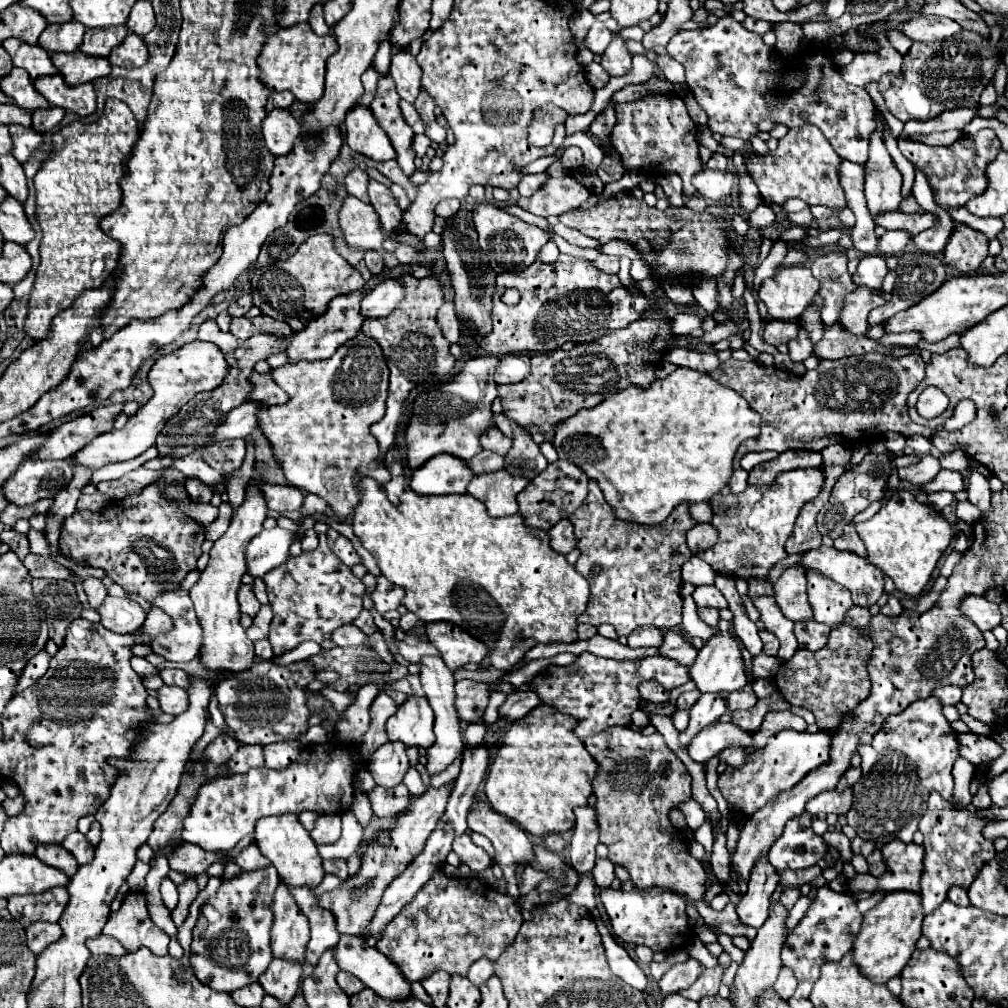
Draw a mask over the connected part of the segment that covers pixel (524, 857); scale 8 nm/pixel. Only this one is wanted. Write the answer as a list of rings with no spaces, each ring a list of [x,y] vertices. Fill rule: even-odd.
[[[478,802],[470,806],[468,812],[468,828],[472,832],[484,834],[494,850],[494,862],[502,868],[504,880],[506,880],[506,892],[510,892],[510,880],[516,870],[516,862],[528,862],[532,858],[532,844],[522,828],[510,822],[510,818],[496,814],[488,804]]]

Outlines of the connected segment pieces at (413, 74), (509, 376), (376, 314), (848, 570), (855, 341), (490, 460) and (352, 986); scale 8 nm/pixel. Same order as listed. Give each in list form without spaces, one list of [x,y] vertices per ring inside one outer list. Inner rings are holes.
[[[400,50],[394,54],[392,66],[390,66],[390,76],[396,84],[400,98],[414,104],[416,96],[420,94],[422,70],[420,70],[416,58],[408,50]]]
[[[506,354],[500,358],[494,380],[498,384],[516,384],[516,382],[522,382],[526,374],[530,374],[530,356]]]
[[[388,278],[380,282],[374,290],[362,298],[362,318],[384,318],[402,300],[404,288],[398,278]]]
[[[820,546],[816,550],[810,550],[802,556],[800,560],[800,566],[802,568],[812,568],[812,570],[818,570],[822,572],[824,576],[832,578],[834,582],[846,586],[852,594],[852,602],[858,604],[858,606],[866,606],[870,608],[872,604],[876,604],[876,600],[882,596],[884,592],[884,572],[878,570],[874,564],[868,562],[868,558],[862,558],[854,552],[842,552],[842,550],[836,550],[836,548],[826,548],[826,546]]]
[[[840,324],[826,326],[824,336],[818,344],[814,344],[814,356],[826,358],[826,360],[840,360],[850,358],[856,354],[868,354],[868,352],[886,352],[890,348],[878,344],[878,340],[870,340],[868,336],[854,336],[846,332]]]
[[[482,450],[474,458],[470,458],[470,462],[466,462],[466,466],[470,466],[470,470],[472,470],[474,476],[496,472],[496,470],[502,468],[502,464],[504,464],[504,458],[502,456],[496,456],[490,450]]]
[[[346,972],[338,974],[338,984],[348,996],[356,996],[360,990],[366,988],[362,982],[358,982],[358,978],[354,978],[352,974],[346,974]]]

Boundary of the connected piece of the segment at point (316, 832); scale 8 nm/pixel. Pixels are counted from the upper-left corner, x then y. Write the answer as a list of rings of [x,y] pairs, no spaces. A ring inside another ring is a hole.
[[[326,814],[326,816],[320,816],[316,820],[316,826],[314,830],[310,832],[312,840],[316,844],[332,844],[340,838],[340,816],[338,814]]]

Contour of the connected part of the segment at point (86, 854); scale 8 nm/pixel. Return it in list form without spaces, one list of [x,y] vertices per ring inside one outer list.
[[[74,832],[74,834],[68,834],[66,840],[62,842],[62,846],[78,860],[78,864],[88,864],[92,862],[94,858],[94,846],[86,840],[84,834],[80,832]]]

